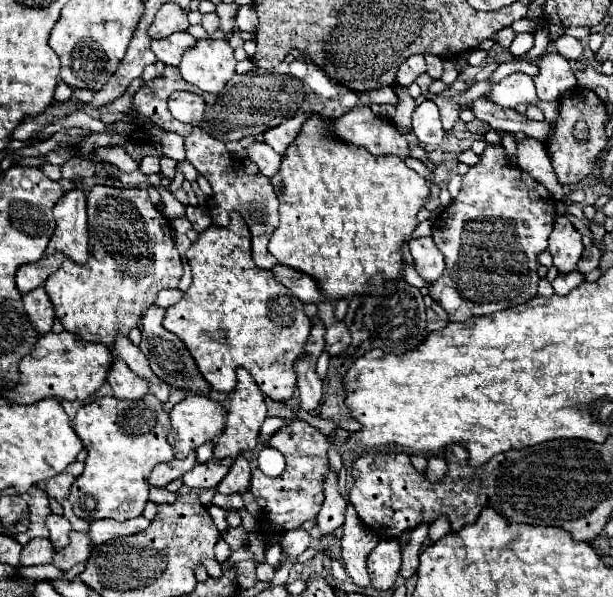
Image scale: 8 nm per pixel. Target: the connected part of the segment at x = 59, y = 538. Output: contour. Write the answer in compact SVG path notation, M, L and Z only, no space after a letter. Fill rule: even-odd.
M51 513L51 515L47 517L47 529L49 529L49 533L51 533L51 541L53 541L55 549L61 549L61 547L67 545L69 533L71 533L71 523L67 521L67 517Z

